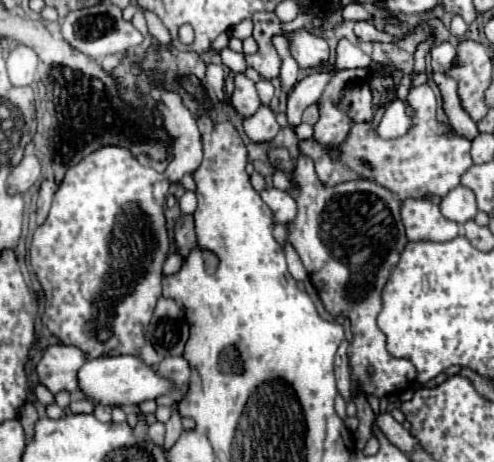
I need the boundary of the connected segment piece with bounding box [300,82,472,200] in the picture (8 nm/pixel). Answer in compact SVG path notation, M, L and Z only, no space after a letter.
M354 82L344 102L340 104L342 110L348 110L348 114L354 120L350 138L340 148L342 150L340 162L332 162L330 154L326 152L326 146L316 140L300 142L300 152L314 160L316 174L326 186L334 186L338 182L346 182L354 178L368 178L396 192L400 200L408 196L422 198L424 194L444 196L446 192L450 192L460 184L460 176L472 166L470 142L466 138L456 136L448 126L436 122L436 94L428 84L412 88L408 94L408 102L416 110L414 128L406 136L394 140L382 140L372 130L372 120L376 114L372 108L372 92L366 84Z

